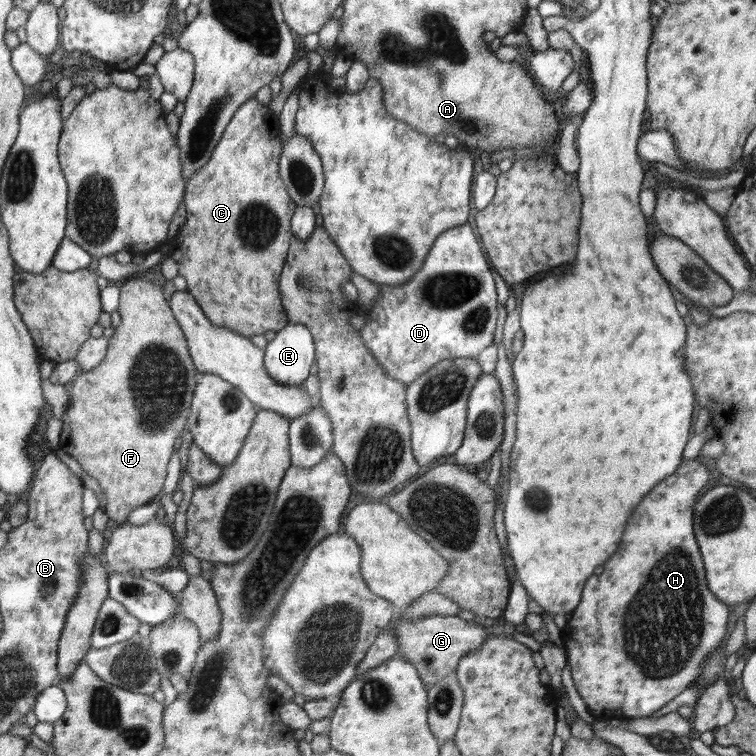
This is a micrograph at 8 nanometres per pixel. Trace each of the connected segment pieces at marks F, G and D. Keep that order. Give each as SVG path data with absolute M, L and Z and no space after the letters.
M141 279L119 283L117 311L121 323L109 339L106 356L96 368L80 372L68 386L69 403L65 418L62 419L64 424L59 448L76 459L92 478L96 478L106 498L103 511L110 520L120 525L127 522L130 509L148 504L163 490L166 467L176 440L187 428L199 377L186 337L171 311L168 292Z
M426 615L422 618L414 619L414 622L404 622L404 624L396 626L396 637L398 637L398 645L400 645L397 656L414 666L426 688L434 687L441 678L456 671L460 660L466 654L478 650L484 644L484 640L490 636L492 631L488 629L484 630L476 621L467 622L458 616Z
M466 222L445 230L436 237L422 268L408 282L401 286L380 285L379 297L375 305L368 308L368 322L365 322L359 333L384 372L390 378L408 385L441 360L477 358L484 348L493 344L498 316L496 297L491 264L486 260L480 242Z

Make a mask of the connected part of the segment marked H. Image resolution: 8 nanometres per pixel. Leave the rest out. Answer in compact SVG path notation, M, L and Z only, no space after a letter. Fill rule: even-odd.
M699 457L692 461L683 458L670 478L662 480L658 486L654 486L654 490L650 490L650 494L646 494L646 498L628 518L616 554L604 564L602 574L588 578L580 604L572 611L570 621L560 632L574 686L589 713L596 719L648 718L694 682L702 670L702 664L730 634L728 624L732 624L732 614L728 614L728 606L714 598L714 594L706 588L704 564L692 526L695 502L710 478L710 471Z

